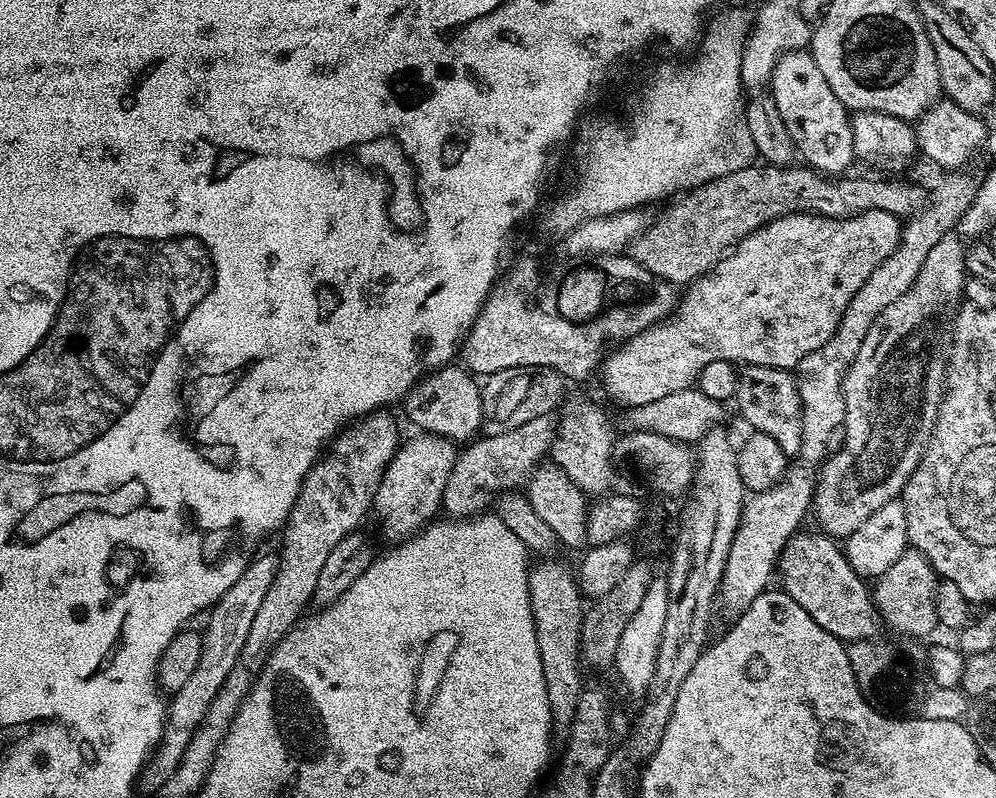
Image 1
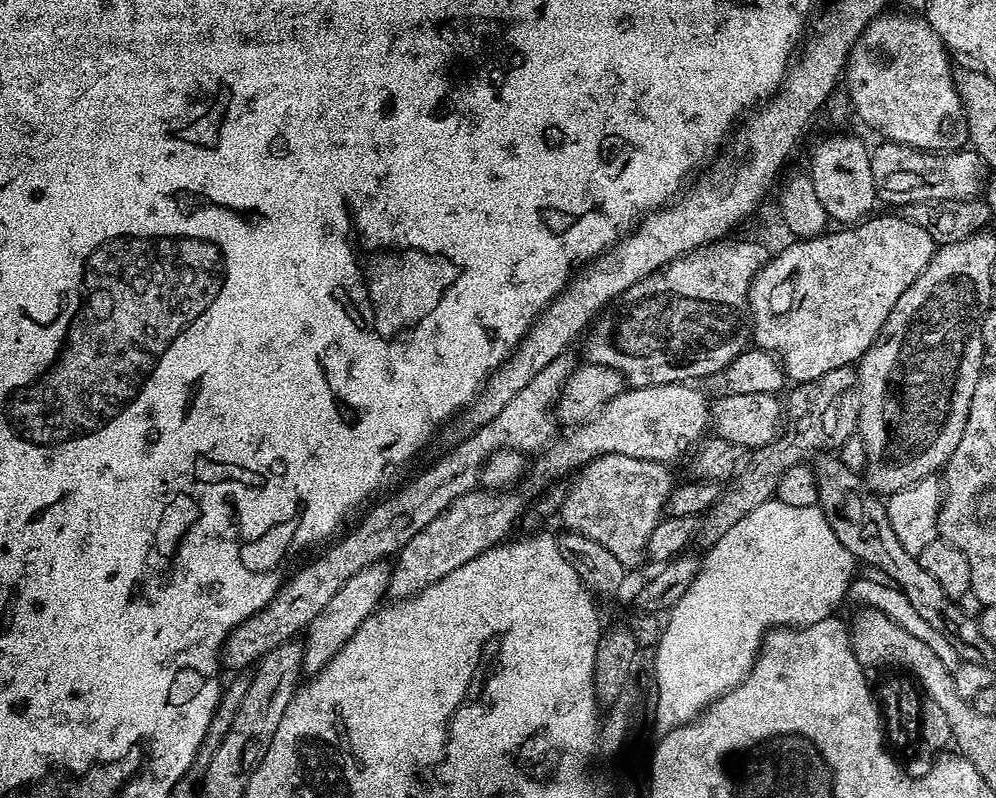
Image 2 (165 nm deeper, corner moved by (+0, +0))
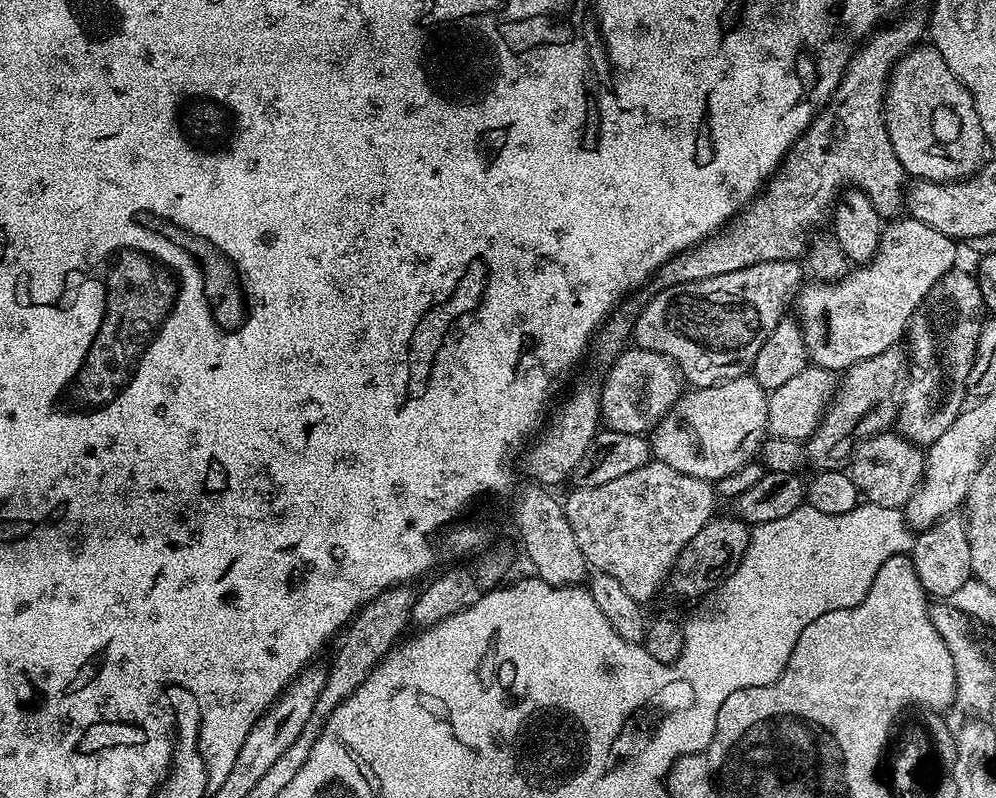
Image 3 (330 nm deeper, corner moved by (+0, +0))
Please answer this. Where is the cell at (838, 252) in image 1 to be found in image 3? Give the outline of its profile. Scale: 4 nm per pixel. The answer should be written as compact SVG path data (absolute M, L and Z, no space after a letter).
M896 218L889 224L892 225L889 228L887 225L881 231L876 256L867 264L853 267L842 280L832 283L808 282L801 287L794 308L800 311L798 323L804 332L808 359L815 367L829 368L831 372L840 374L851 364L874 358L874 354L882 354L888 348L897 347L905 339L912 315L922 306L930 290L934 290L936 283L947 272L957 267L958 244L946 234L911 218Z

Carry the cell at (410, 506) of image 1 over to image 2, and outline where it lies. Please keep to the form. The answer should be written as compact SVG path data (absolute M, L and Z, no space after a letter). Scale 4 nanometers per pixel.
M387 563L370 564L358 570L358 574L354 574L354 578L350 578L346 586L342 586L342 590L338 590L338 594L334 594L334 598L326 602L326 607L318 613L318 618L314 618L314 622L308 624L302 636L304 646L302 668L305 673L315 674L322 671L326 662L330 662L330 658L334 658L334 654L338 654L338 650L346 646L346 642L358 630L358 626L362 626L362 622L366 622L366 618L381 607L382 599L388 590L389 571Z

